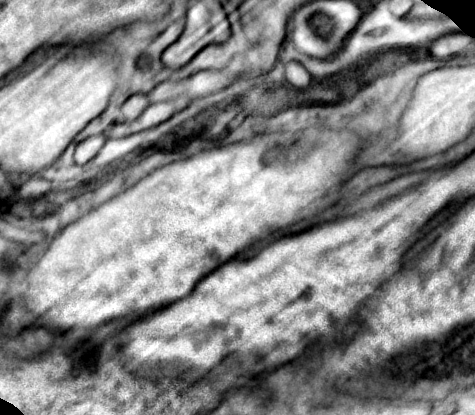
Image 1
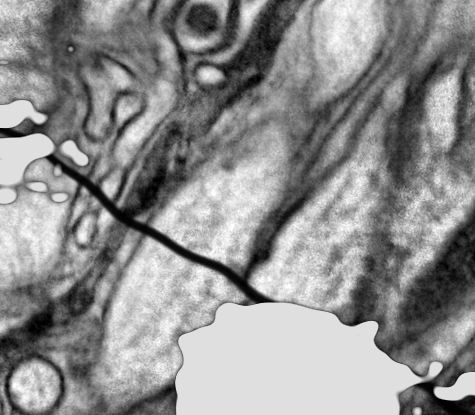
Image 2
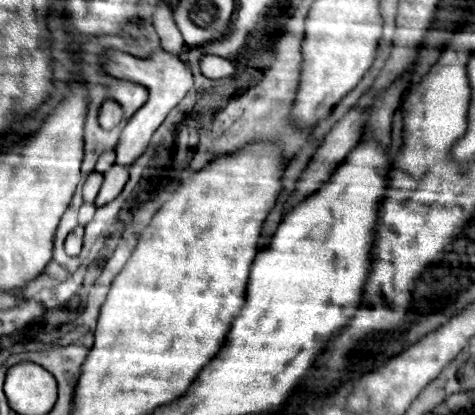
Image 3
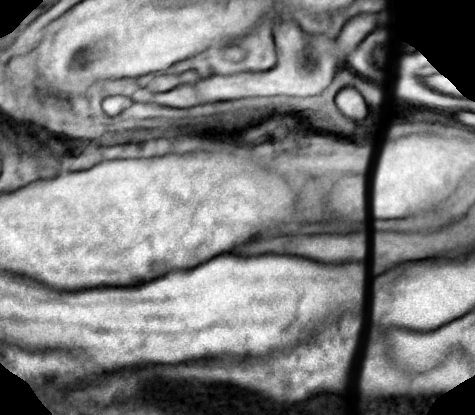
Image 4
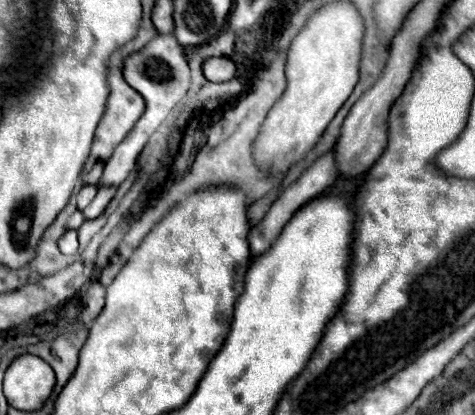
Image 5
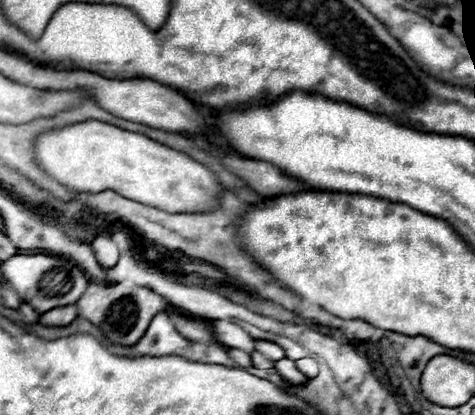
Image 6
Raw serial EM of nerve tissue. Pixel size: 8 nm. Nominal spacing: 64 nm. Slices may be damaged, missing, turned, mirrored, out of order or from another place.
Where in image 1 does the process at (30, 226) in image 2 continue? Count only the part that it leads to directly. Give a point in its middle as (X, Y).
(28, 126)

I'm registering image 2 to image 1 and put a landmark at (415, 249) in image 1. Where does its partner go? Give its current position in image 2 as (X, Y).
(405, 156)

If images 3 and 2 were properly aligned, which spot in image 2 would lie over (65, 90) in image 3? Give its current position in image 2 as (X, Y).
(58, 101)

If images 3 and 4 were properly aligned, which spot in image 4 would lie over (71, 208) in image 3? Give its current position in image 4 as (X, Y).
(138, 81)

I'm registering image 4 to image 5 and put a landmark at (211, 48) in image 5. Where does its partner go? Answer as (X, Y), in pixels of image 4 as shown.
(365, 86)

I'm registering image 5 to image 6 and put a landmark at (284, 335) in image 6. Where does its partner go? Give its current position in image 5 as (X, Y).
(103, 227)

